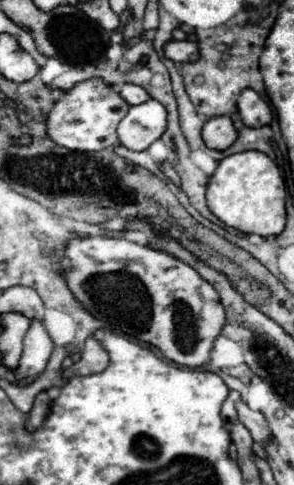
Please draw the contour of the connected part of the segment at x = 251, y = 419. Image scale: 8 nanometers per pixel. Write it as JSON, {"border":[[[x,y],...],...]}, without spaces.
{"border":[[[242,400],[236,402],[236,412],[238,412],[238,420],[250,430],[252,438],[256,442],[260,442],[262,446],[266,446],[266,442],[270,440],[270,428],[268,428],[268,422],[266,418],[260,414],[260,412],[252,412]]]}

